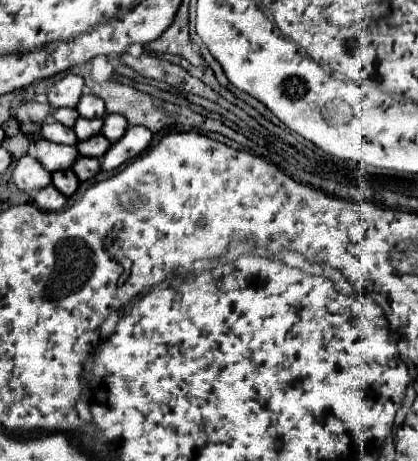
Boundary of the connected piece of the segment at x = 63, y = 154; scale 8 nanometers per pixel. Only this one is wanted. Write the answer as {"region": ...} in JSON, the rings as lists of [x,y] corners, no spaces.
{"region":[[[45,139],[35,141],[35,149],[37,149],[37,155],[35,155],[37,161],[51,173],[59,169],[69,169],[71,161],[79,157],[73,145],[59,145],[59,143],[51,143]]]}

